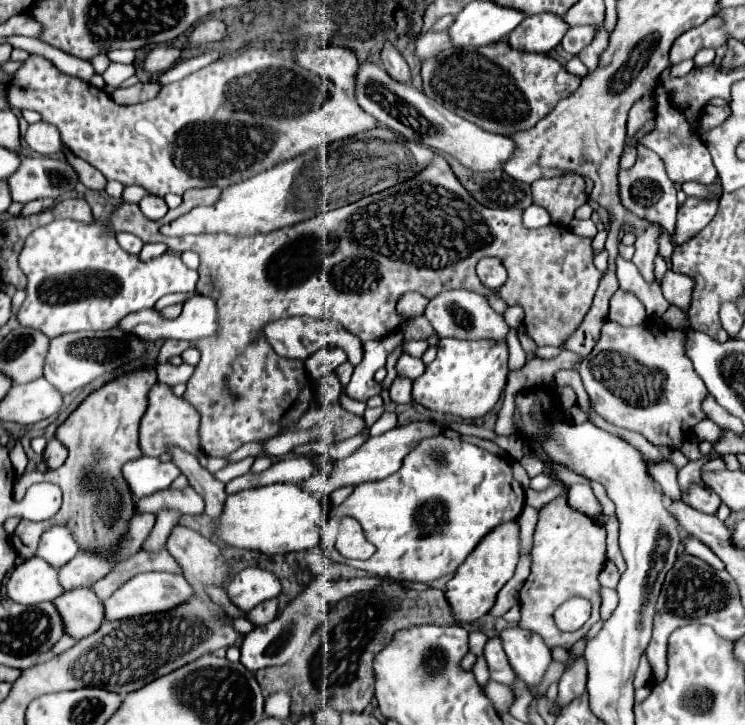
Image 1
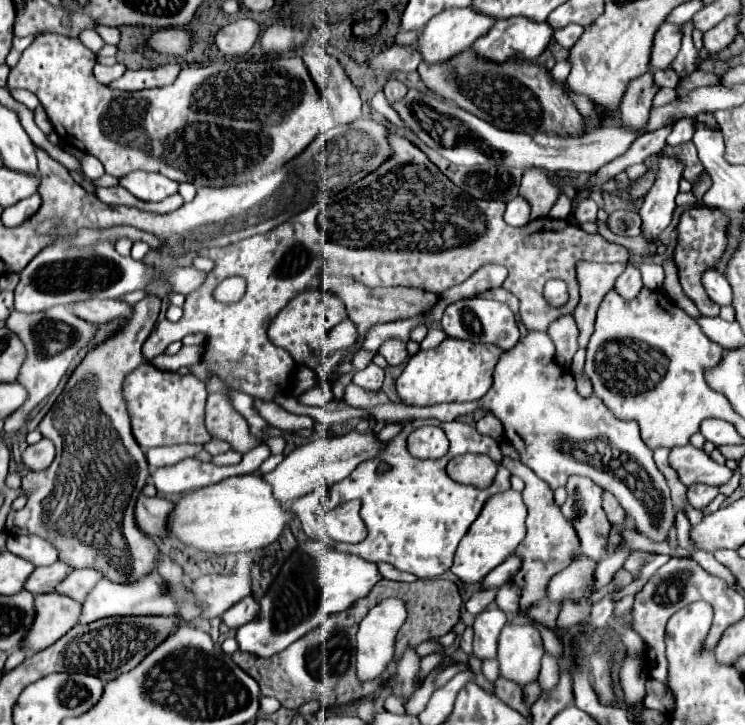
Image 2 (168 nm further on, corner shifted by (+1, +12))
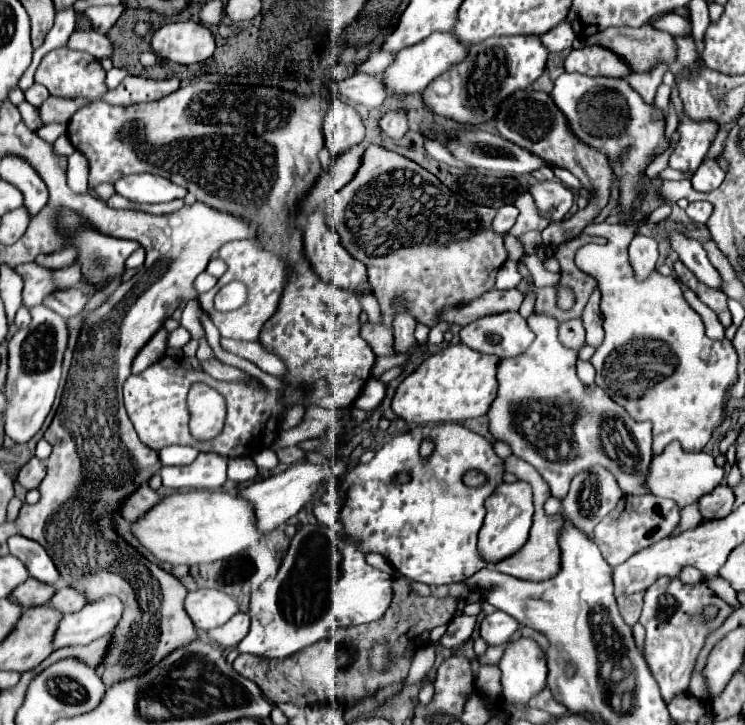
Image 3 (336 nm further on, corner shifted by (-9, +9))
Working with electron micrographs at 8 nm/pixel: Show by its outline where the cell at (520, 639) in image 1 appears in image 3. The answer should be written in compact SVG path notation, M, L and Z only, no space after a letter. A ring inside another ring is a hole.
M520 637L510 643L498 667L502 671L502 693L508 703L526 705L530 697L546 687L546 655L534 639Z

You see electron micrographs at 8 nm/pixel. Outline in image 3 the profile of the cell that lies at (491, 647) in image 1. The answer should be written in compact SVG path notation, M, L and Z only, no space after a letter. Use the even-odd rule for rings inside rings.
M496 611L488 617L484 617L484 621L480 623L480 637L488 643L488 645L502 645L506 643L512 633L518 629L518 621L502 611Z

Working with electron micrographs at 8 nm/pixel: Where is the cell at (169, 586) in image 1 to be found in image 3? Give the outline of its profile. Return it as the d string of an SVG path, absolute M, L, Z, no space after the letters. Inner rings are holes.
M108 595L94 603L88 603L84 609L64 615L54 635L54 649L70 645L88 645L90 641L110 633L118 619L122 619L122 601L116 595Z

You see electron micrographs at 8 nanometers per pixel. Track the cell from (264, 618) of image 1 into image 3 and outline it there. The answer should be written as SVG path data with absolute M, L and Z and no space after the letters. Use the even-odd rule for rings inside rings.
M236 613L228 623L208 631L208 637L222 647L236 647L250 629L248 613Z

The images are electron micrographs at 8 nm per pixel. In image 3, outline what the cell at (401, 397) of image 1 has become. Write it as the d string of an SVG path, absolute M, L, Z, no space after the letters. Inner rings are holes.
M402 309L398 313L400 315L394 317L394 353L402 355L402 353L410 353L418 345L414 337L416 319L406 315Z

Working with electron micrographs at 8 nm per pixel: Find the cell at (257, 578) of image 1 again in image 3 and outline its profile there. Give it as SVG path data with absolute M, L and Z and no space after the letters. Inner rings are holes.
M198 589L188 593L184 607L194 627L202 631L224 625L240 611L240 603L220 589Z

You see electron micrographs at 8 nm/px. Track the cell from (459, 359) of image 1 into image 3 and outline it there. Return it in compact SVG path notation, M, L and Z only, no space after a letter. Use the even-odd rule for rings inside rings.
M462 343L448 345L442 351L430 355L412 375L408 375L400 383L400 387L396 389L394 401L392 401L392 409L398 417L402 417L408 423L416 423L416 425L442 423L442 421L466 421L472 417L486 415L486 411L490 409L492 401L496 399L496 391L498 391L498 379L496 379L498 363L500 363L500 359L496 355L482 355Z

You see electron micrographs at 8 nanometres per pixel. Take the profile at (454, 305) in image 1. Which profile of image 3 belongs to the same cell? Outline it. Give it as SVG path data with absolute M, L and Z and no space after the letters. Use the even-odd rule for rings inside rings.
M496 313L462 327L460 341L474 351L504 359L522 355L534 341L534 333L520 313Z

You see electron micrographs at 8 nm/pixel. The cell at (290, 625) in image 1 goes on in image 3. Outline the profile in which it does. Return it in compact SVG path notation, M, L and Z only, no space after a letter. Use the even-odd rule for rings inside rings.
M304 525L292 537L276 577L252 593L248 609L252 625L236 649L266 659L280 659L330 637L336 627L376 621L392 601L392 581L392 575L370 567L350 541L326 525Z

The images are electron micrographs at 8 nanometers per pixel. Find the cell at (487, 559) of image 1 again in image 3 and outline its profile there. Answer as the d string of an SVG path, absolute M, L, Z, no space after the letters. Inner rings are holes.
M524 481L518 483L502 483L488 499L486 499L486 519L482 525L482 531L478 535L478 551L482 551L482 559L486 559L488 565L496 565L502 559L514 555L524 547L530 527L532 527L532 491L530 485Z

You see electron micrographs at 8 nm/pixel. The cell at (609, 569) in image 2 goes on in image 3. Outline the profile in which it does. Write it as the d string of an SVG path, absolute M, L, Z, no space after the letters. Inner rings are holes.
M696 505L684 507L684 509L680 511L680 515L682 515L682 521L680 521L680 525L678 525L678 531L674 531L674 535L680 535L682 531L686 531L686 529L690 529L690 527L696 527L696 525L702 521Z

